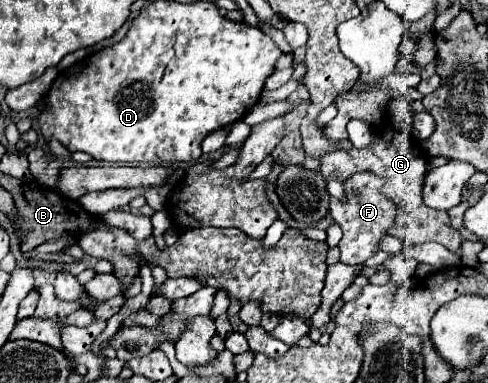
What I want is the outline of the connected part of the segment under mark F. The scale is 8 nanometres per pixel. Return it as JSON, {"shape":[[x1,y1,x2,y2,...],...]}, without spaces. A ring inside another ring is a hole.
{"shape":[[355,173,345,183,347,203,341,203,335,197,331,197,331,217,343,229,343,237,339,241,341,263,347,263,347,265,365,263,365,259,369,259,375,251,379,251,377,245,381,237,385,237,389,225,393,225,393,217,397,209,393,209,391,201,381,193,383,183,385,181,373,173]]}

